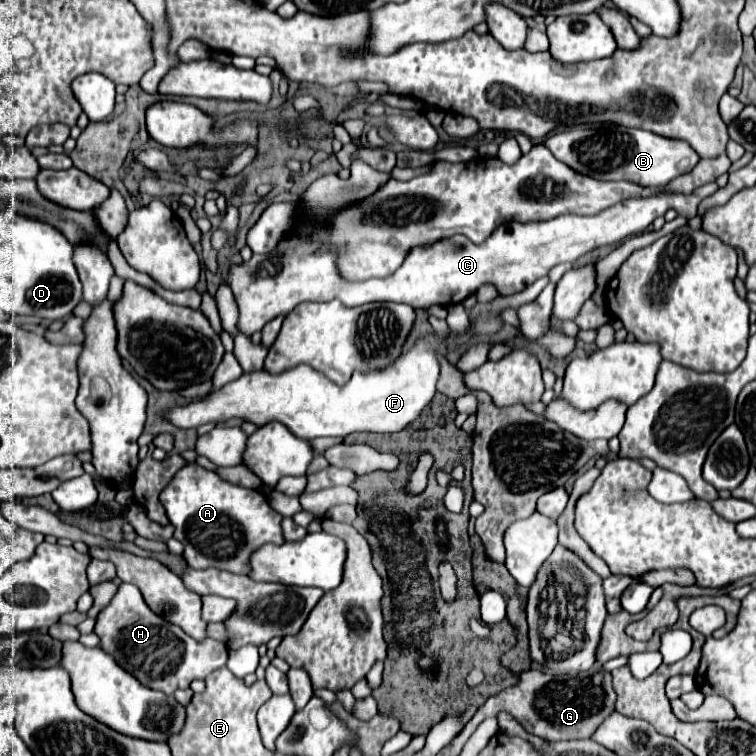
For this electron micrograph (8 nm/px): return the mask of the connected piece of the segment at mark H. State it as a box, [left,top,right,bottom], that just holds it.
[95,584,227,694]

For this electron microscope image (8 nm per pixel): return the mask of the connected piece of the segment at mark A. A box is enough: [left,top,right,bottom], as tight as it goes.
[161,464,283,574]

